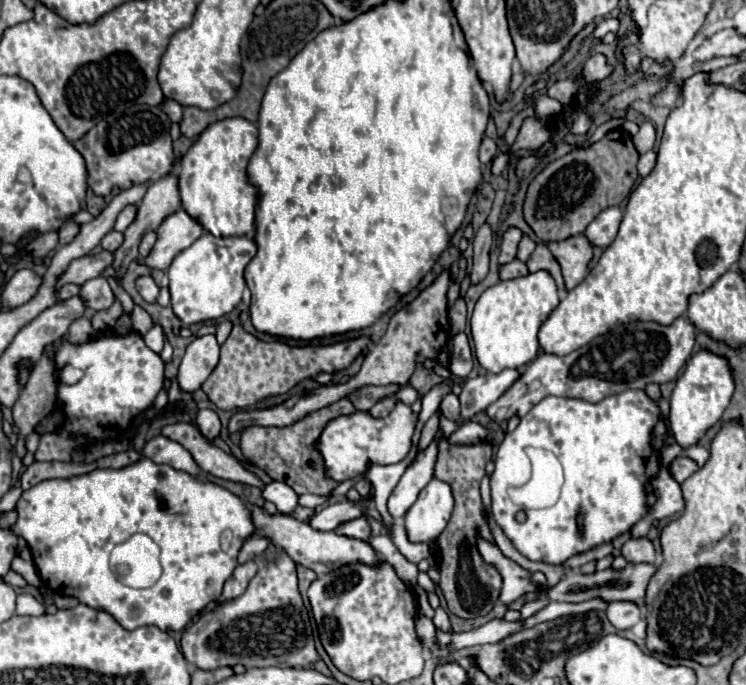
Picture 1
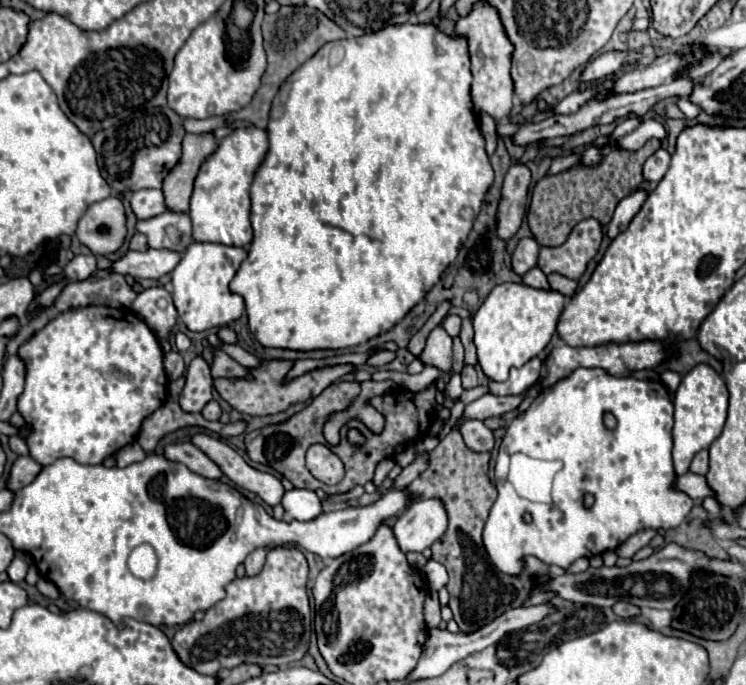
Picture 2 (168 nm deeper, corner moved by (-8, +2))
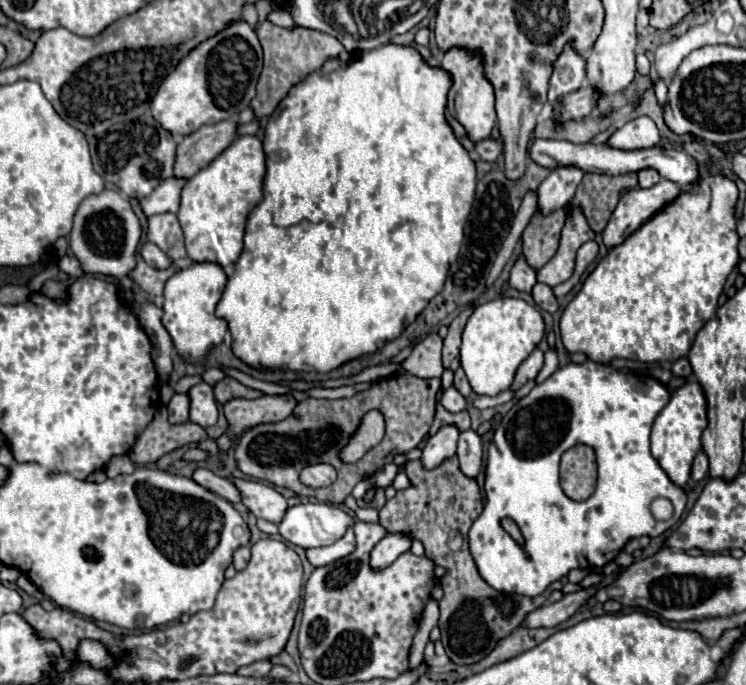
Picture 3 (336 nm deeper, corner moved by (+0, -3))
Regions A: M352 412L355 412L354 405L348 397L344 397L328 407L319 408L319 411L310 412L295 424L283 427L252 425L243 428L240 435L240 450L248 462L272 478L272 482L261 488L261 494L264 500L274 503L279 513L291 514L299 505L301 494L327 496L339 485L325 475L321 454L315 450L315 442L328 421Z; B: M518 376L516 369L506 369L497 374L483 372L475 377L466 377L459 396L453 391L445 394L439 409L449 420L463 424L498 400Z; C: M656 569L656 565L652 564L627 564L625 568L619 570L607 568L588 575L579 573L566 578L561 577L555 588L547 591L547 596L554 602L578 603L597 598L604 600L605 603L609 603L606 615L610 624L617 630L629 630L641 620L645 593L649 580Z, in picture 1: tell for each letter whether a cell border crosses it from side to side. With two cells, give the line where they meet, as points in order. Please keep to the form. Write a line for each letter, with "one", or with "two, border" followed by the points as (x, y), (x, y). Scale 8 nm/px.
A: two, border (272, 481), (283, 481), (298, 495)
B: two, border (459, 396), (458, 414), (464, 421)
C: two, border (609, 603), (615, 600), (624, 600), (638, 603), (641, 606)

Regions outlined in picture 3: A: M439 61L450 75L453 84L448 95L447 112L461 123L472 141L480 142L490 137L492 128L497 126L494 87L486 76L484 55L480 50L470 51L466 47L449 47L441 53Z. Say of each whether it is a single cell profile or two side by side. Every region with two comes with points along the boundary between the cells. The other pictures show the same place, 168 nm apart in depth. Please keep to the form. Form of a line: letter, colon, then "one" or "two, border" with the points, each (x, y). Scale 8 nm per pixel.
A: one

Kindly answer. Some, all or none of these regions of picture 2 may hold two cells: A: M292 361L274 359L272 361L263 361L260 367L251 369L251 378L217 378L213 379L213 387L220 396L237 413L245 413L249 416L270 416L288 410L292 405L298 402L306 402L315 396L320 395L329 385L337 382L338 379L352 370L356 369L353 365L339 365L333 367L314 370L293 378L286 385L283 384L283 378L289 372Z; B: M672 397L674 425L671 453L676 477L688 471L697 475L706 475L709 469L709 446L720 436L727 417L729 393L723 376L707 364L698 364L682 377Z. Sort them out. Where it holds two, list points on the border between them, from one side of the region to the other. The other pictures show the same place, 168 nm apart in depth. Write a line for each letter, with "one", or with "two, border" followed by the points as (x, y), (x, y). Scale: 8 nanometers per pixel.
A: one
B: two, border (708, 449), (700, 450), (693, 457), (688, 466), (689, 470)

